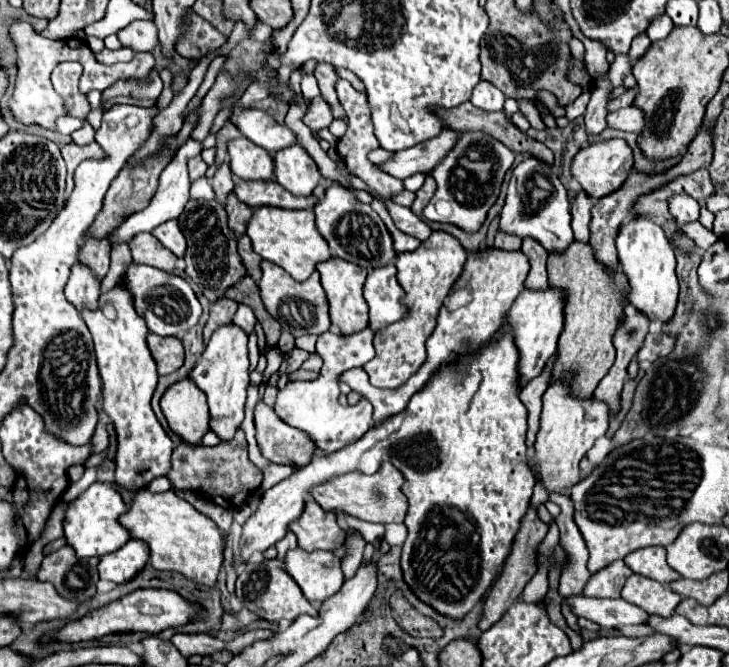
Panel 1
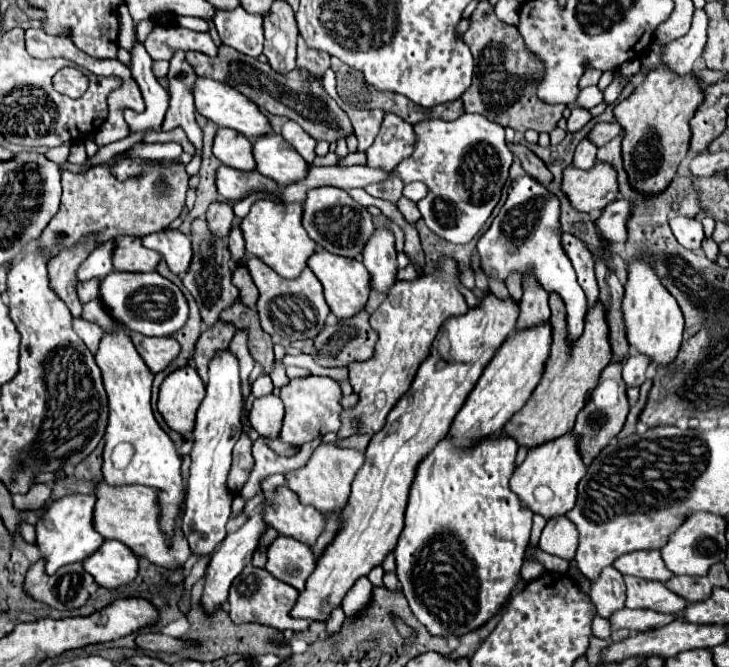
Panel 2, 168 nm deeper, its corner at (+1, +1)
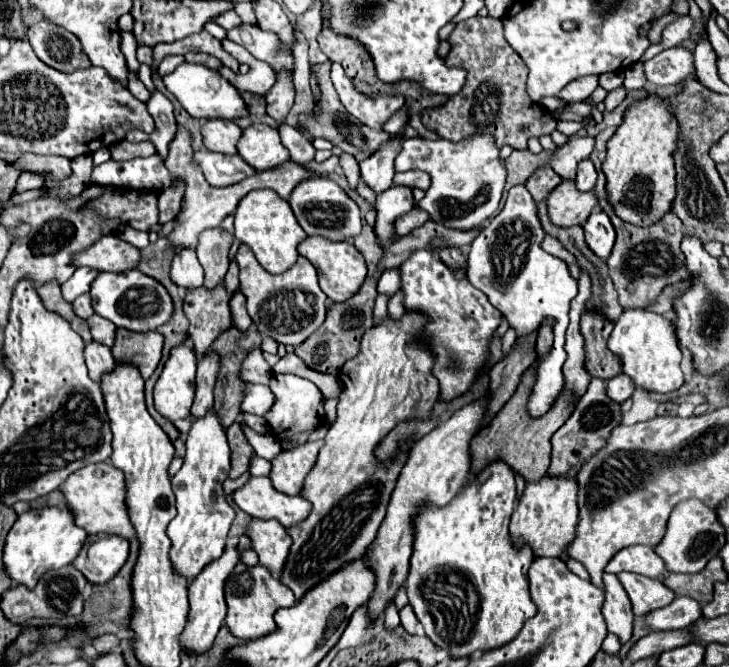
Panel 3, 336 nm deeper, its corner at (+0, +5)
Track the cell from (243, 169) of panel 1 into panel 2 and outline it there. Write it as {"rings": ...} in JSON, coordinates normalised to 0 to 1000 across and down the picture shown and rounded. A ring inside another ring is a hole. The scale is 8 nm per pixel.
{"rings":[[[299,192],[294,204],[294,234],[324,255],[348,255],[348,234],[346,234],[346,213],[321,198],[318,192]]]}

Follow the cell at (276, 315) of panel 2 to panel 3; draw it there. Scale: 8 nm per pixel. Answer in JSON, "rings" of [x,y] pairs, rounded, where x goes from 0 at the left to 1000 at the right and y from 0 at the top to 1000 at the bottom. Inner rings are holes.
{"rings":[[[331,366],[322,390],[328,396],[328,432],[339,447],[342,474],[347,477],[347,486],[361,504],[372,504],[383,516],[410,519],[446,483],[449,444],[440,438],[435,426],[435,405],[421,387],[413,384],[405,399],[399,399],[388,411],[369,411],[364,402],[358,402],[344,372]]]}

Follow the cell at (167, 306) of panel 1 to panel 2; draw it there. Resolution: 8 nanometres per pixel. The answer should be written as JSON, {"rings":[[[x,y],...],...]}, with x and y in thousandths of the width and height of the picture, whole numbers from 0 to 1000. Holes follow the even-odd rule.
{"rings":[[[154,408],[137,420],[137,453],[151,477],[170,486],[173,495],[192,498],[198,504],[233,504],[247,495],[258,480],[258,456],[241,426],[217,408],[173,411]]]}

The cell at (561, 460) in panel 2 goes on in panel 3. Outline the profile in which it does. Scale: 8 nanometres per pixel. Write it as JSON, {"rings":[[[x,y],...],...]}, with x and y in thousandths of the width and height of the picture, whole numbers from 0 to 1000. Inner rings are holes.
{"rings":[[[748,711],[737,723],[720,723],[720,735],[709,750],[709,762],[701,774],[701,804],[706,813],[715,810],[715,816],[728,816],[734,834],[767,834],[770,825],[789,807],[791,780],[791,720],[778,711]]]}

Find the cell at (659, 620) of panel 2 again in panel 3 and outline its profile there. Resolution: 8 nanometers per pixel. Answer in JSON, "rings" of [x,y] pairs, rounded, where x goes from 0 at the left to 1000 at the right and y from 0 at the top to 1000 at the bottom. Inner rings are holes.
{"rings":[[[929,894],[918,909],[896,915],[885,924],[885,936],[893,945],[937,945],[962,927],[962,906],[948,897]]]}

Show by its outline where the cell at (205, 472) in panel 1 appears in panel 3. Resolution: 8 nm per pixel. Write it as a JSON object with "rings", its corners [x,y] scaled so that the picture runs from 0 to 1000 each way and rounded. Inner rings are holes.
{"rings":[[[322,633],[311,645],[311,660],[317,669],[317,708],[314,717],[322,720],[328,717],[339,702],[342,702],[342,684],[344,684],[344,666],[339,663],[331,639]]]}

